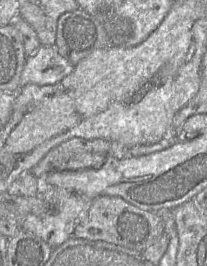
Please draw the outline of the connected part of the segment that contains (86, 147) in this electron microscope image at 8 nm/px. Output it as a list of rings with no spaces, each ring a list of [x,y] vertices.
[[[69,139],[51,149],[32,172],[40,180],[52,171],[92,168],[93,155],[107,155],[110,143],[105,139]]]

